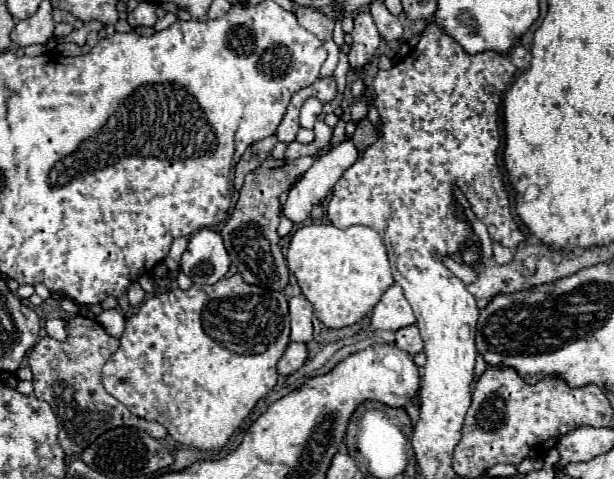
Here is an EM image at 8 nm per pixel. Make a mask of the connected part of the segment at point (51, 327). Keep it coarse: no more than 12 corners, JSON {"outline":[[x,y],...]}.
{"outline":[[64,319],[46,321],[46,333],[52,339],[66,339]]}

